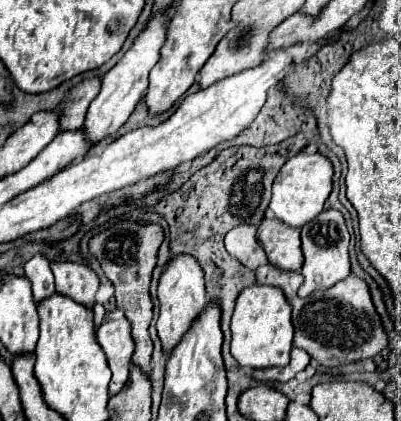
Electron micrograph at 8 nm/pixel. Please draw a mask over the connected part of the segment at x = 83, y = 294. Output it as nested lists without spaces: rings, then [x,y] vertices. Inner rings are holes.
[[[52,263],[52,273],[56,277],[56,291],[70,297],[72,301],[92,309],[96,305],[98,275],[88,269],[88,265],[78,263]]]

